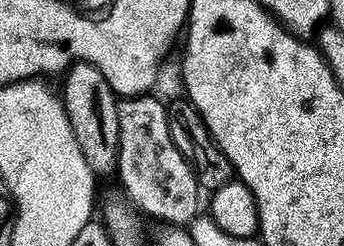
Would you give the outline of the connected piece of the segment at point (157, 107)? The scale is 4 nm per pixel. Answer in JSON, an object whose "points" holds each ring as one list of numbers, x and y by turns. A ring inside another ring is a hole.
{"points":[[146,93,139,95,134,98,124,98,118,105,118,132,120,133,120,147,118,148,118,156,116,157,116,170,114,172,115,177,120,177,120,186,124,189,124,194,141,210,144,214,149,214,152,218,157,218,157,223,160,224,171,224,173,226,184,226,185,224,191,223,192,219,197,217,199,208,202,206,202,198,200,202,200,194,196,191,196,182,198,183,198,174,194,169,194,166,191,166,184,157,186,157,185,151,180,150,176,146,176,142,170,134,170,124,167,120,167,110,168,107,164,102,160,103,158,99,152,98,151,93]]}

